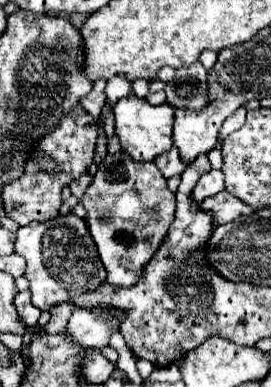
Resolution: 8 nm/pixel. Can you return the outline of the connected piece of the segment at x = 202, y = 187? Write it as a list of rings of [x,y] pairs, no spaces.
[[[212,169],[212,171],[208,171],[206,175],[202,175],[200,181],[196,183],[196,187],[194,187],[194,191],[192,191],[192,199],[194,199],[196,203],[202,203],[204,199],[220,193],[222,189],[224,189],[224,175],[222,175],[222,171]]]

